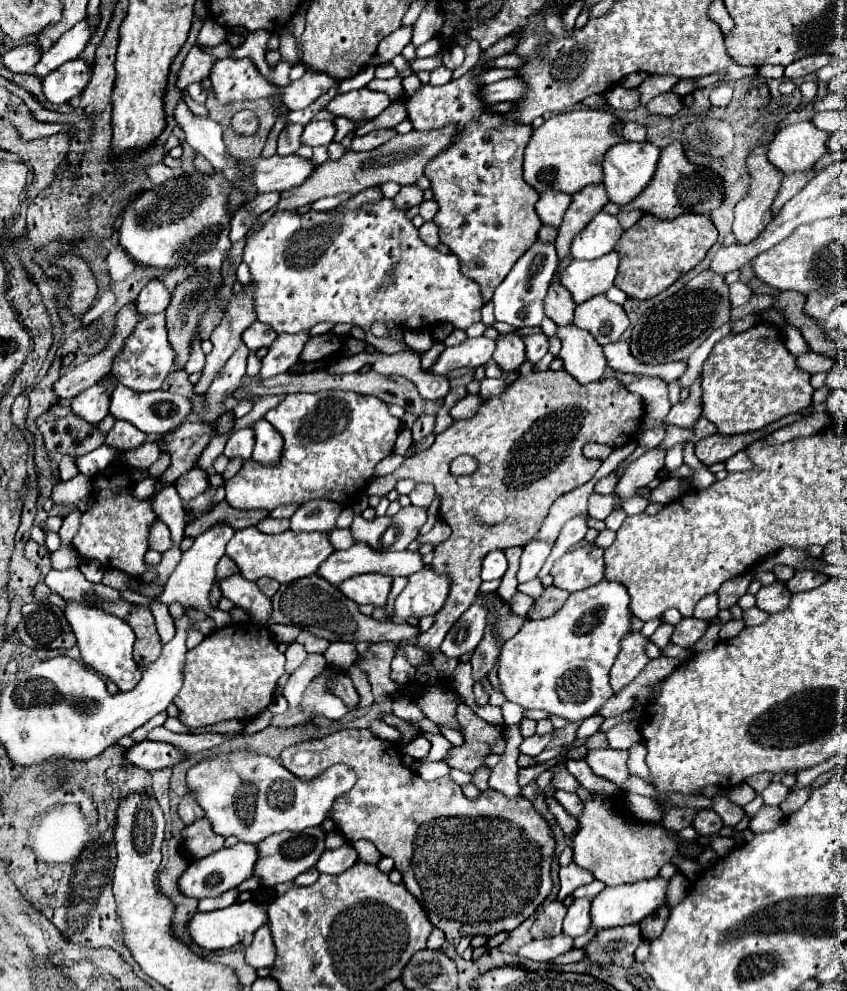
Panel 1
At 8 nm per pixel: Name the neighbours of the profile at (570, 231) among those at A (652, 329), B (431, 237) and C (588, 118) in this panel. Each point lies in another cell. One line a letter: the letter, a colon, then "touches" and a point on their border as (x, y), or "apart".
A: apart
B: apart
C: touches (586, 186)

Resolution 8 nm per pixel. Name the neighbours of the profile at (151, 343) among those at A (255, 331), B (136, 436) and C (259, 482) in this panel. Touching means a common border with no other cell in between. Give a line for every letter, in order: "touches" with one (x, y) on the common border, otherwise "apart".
A: apart
B: apart
C: apart

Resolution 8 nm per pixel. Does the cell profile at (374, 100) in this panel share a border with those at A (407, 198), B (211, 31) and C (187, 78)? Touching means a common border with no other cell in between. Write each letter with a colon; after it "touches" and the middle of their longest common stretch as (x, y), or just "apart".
A: apart
B: apart
C: apart

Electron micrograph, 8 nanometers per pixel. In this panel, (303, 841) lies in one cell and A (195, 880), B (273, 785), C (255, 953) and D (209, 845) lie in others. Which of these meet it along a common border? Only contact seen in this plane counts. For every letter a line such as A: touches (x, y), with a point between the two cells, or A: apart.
A: touches (258, 859)
B: touches (288, 830)
C: apart
D: apart

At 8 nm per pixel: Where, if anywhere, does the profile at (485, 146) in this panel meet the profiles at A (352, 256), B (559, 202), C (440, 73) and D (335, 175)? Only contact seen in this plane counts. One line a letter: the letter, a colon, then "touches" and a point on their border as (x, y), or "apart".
A: touches (468, 277)
B: touches (536, 211)
C: touches (440, 86)
D: touches (441, 150)

